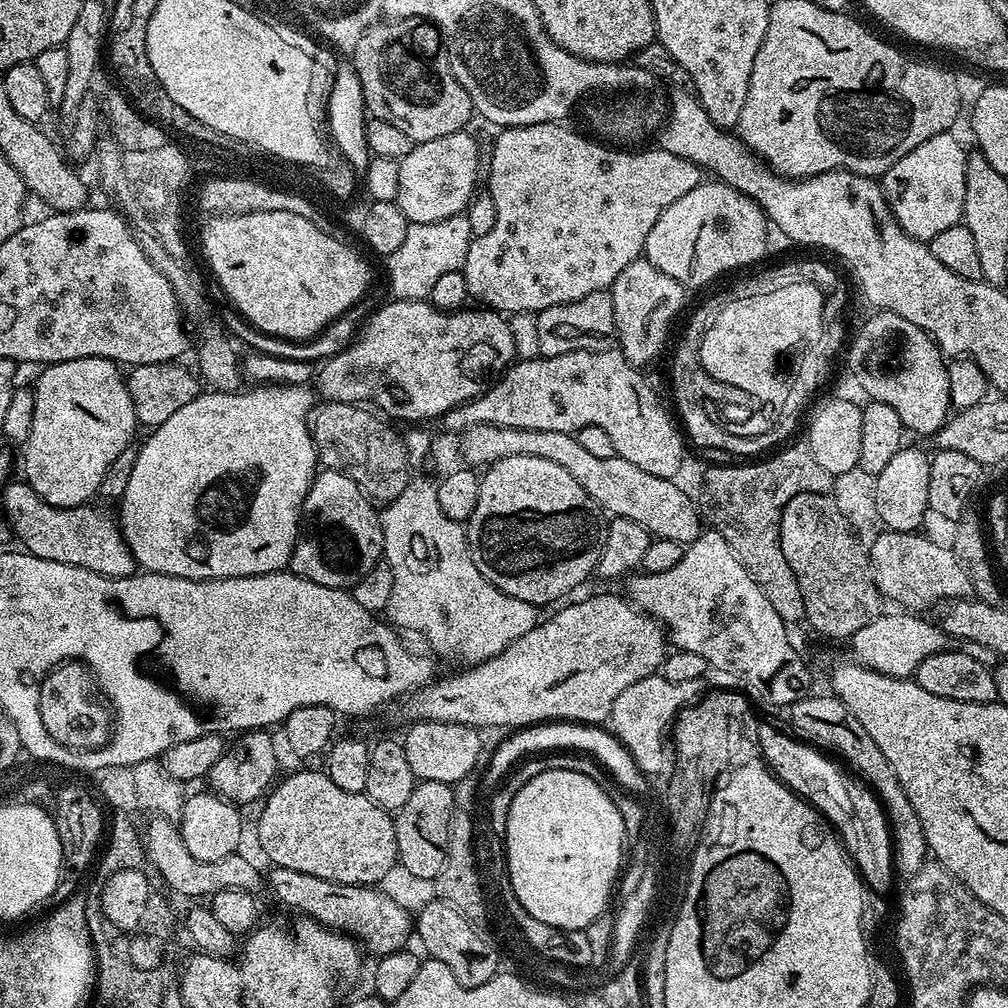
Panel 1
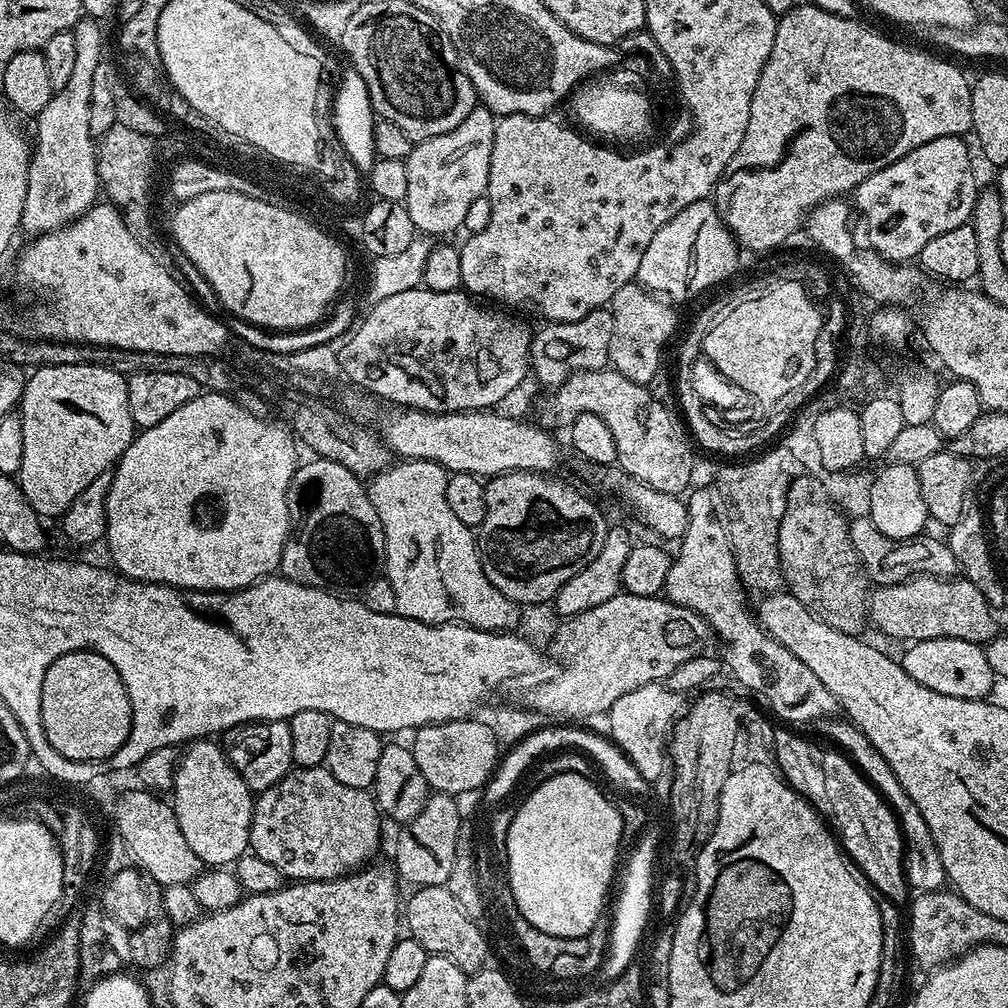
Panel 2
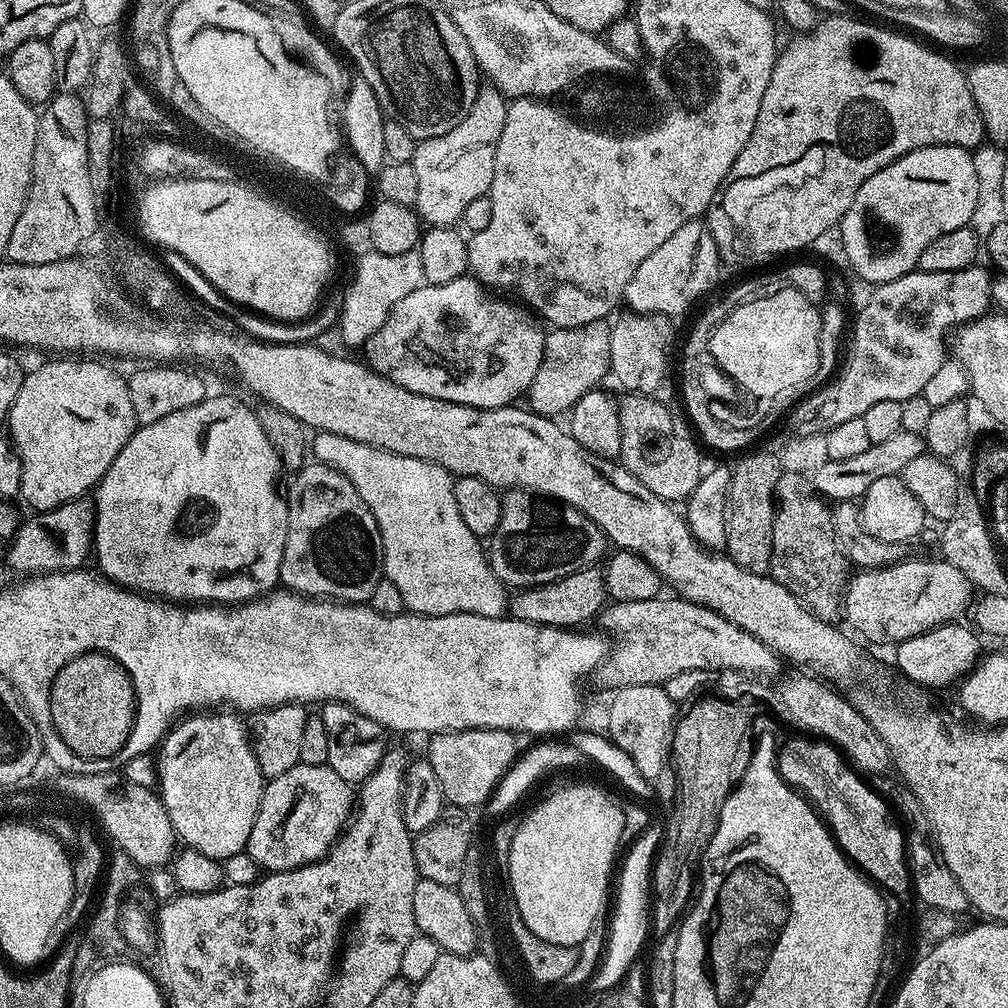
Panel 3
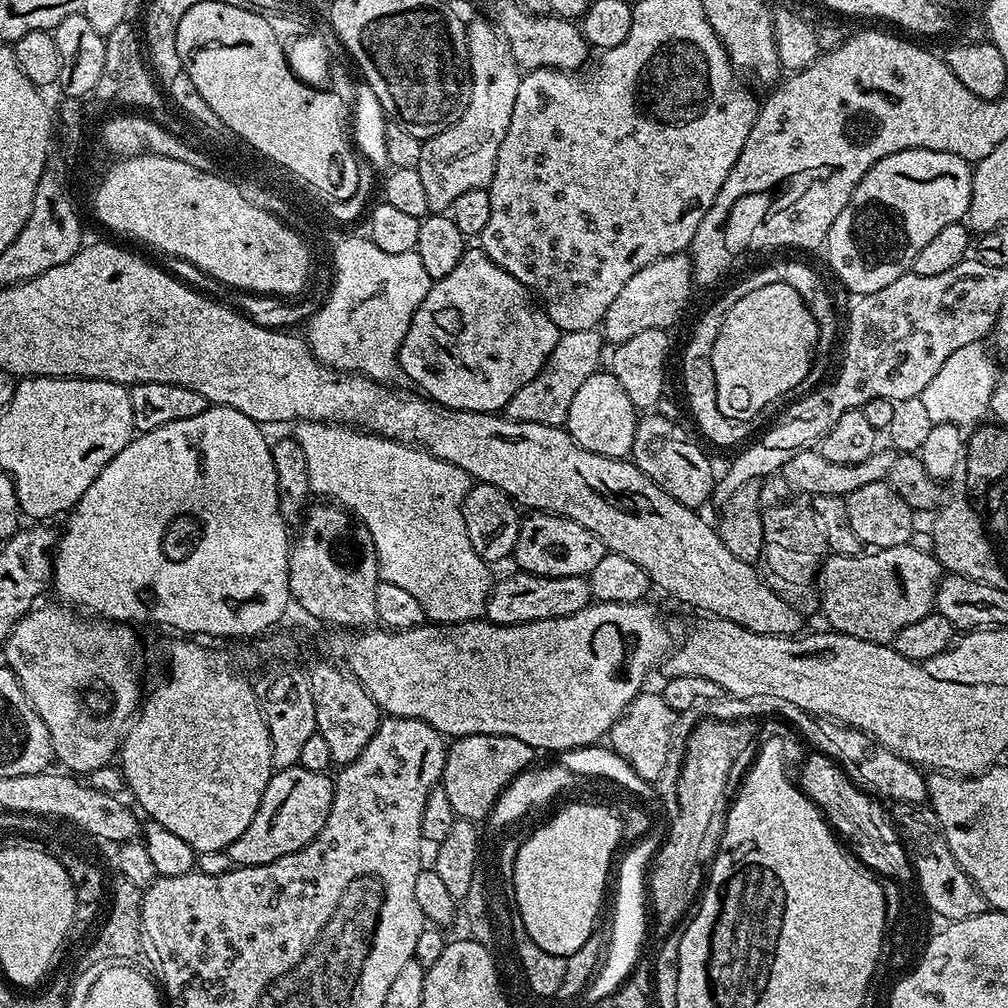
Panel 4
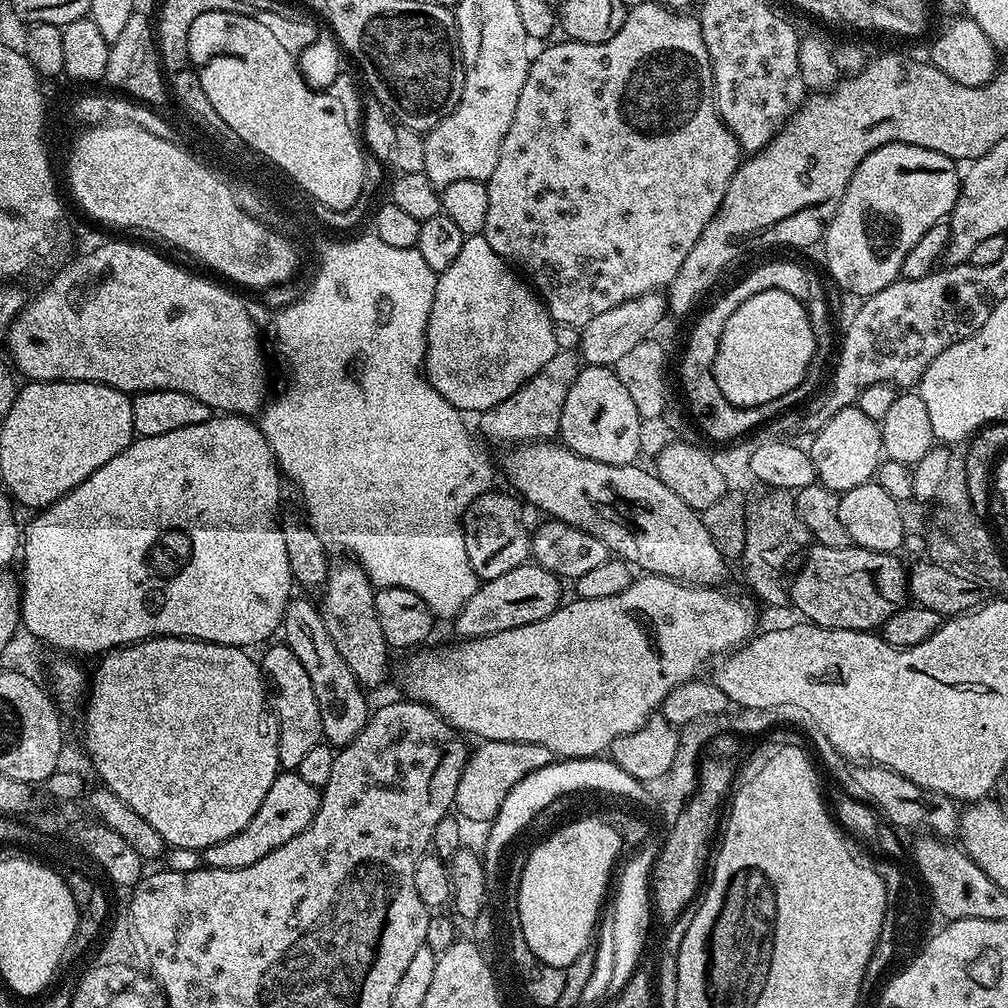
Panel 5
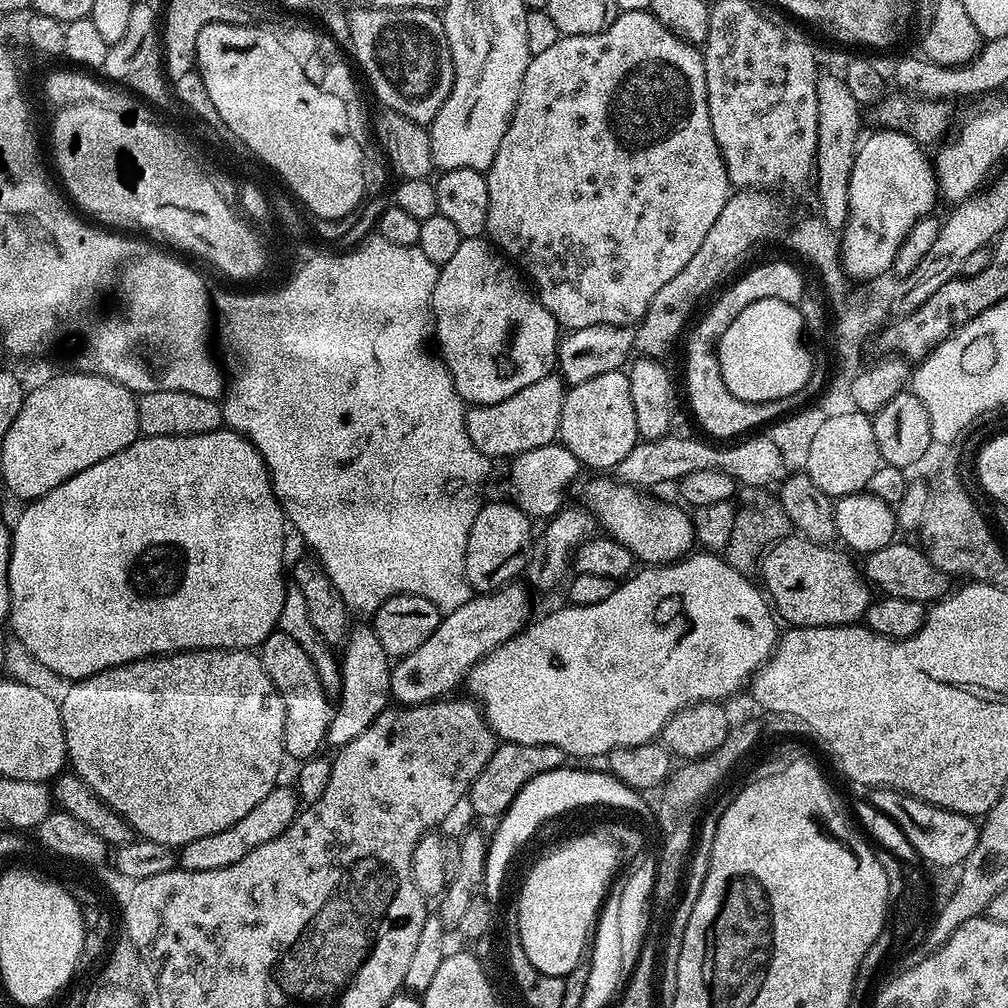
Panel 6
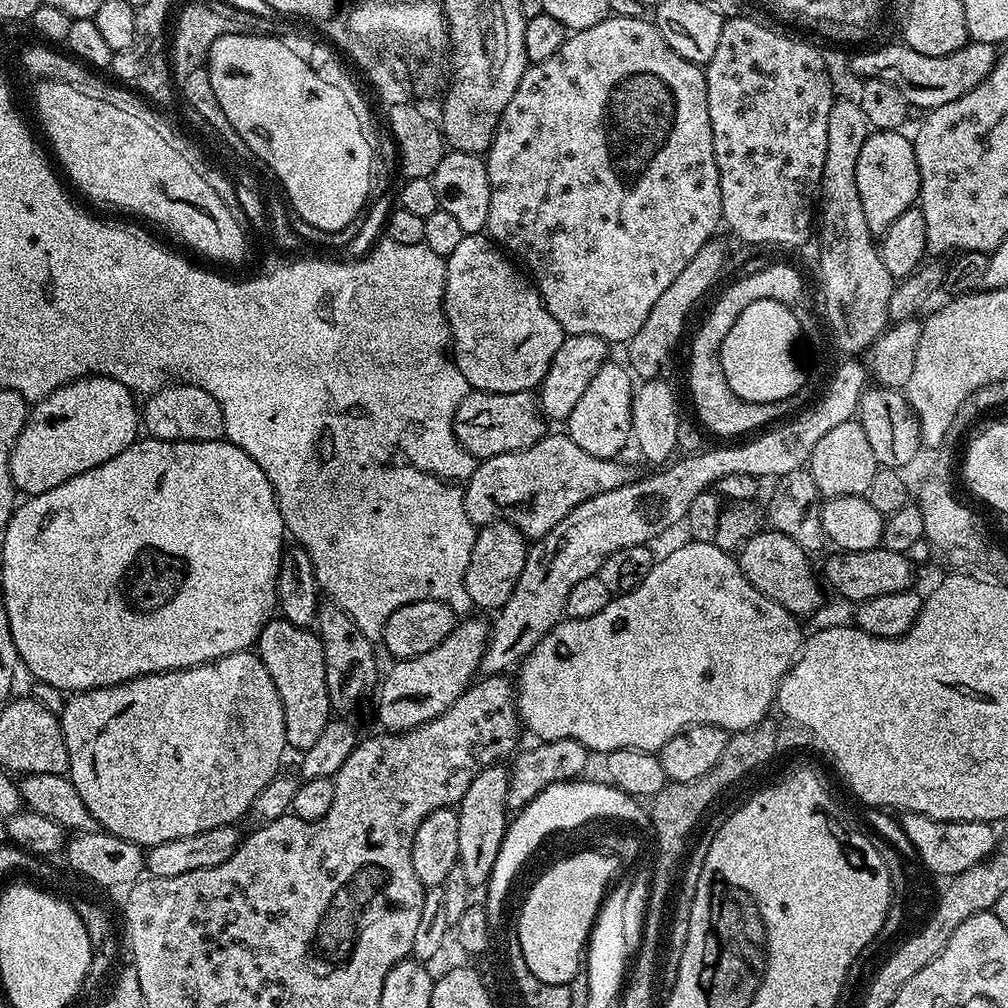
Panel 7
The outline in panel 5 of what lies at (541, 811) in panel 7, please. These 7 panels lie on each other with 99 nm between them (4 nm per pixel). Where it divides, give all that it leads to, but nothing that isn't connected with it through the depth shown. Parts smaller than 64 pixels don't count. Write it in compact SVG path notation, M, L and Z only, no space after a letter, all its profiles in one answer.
M582 756L579 758L556 758L551 764L542 766L542 770L534 770L534 774L526 774L522 778L524 784L518 782L516 796L512 796L512 812L504 812L500 816L500 824L496 825L496 832L487 832L492 835L492 844L482 844L482 859L485 869L492 870L501 863L508 843L539 814L543 808L548 808L559 796L568 796L571 792L609 792L612 796L625 796L628 800L649 799L647 788L640 785L626 770L622 770L611 758L597 758Z

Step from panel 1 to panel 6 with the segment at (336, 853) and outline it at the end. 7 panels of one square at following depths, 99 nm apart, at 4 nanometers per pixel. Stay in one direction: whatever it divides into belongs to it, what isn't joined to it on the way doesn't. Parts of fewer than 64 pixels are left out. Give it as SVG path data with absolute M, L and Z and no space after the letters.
M278 786L241 818L234 822L226 830L218 834L206 834L206 838L194 838L194 842L183 845L178 852L178 864L186 872L197 872L198 870L222 870L222 866L234 866L234 862L242 862L250 850L262 846L262 842L270 842L290 826L290 822L296 817L298 811L298 797L291 787Z

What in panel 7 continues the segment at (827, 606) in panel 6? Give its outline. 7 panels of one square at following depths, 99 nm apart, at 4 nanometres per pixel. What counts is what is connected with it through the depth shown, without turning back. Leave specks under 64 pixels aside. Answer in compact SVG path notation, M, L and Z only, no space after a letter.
M761 530L757 536L752 536L738 550L740 569L745 578L756 588L757 592L766 594L778 606L790 610L793 616L805 618L811 612L820 608L821 581L818 572L812 569L809 553L804 551L794 538L786 538L786 534L775 530Z

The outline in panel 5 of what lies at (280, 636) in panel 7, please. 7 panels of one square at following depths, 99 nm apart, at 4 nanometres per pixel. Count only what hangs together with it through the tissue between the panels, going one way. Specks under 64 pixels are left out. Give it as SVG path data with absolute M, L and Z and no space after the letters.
M283 642L276 643L271 645L273 648L265 654L264 660L262 659L262 671L274 693L274 711L277 720L280 721L278 734L280 767L284 770L294 770L311 748L322 743L324 731L322 718L318 714L318 702L314 699L314 686L310 682L310 674L306 674L302 662L298 662L294 650L290 650Z

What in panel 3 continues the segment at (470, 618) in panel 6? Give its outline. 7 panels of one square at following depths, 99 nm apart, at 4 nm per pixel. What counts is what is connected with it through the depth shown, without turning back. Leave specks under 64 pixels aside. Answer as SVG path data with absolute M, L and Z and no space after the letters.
M599 567L583 568L553 584L540 588L526 588L517 591L510 600L510 616L513 620L528 620L532 624L545 624L551 628L579 629L587 620L601 615L606 607L608 591L604 573Z

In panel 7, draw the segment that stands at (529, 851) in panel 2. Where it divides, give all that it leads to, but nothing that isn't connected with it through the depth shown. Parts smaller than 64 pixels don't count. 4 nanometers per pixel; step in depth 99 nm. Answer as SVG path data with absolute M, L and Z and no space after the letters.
M576 850L565 860L550 865L533 882L520 908L520 921L516 920L514 925L520 939L522 956L534 978L568 986L579 972L581 975L586 945L592 935L592 924L613 883L615 863L617 861L603 851L594 850L591 856L581 856Z

